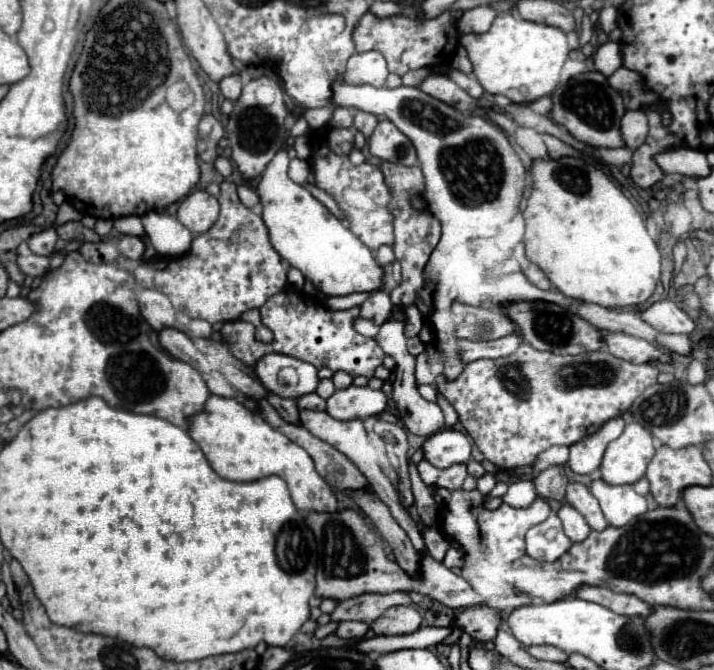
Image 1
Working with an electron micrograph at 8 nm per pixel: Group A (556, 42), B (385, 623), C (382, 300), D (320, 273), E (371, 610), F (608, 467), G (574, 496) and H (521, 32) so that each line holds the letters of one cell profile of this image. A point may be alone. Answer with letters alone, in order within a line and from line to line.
A H
B
C
D
E
F
G

